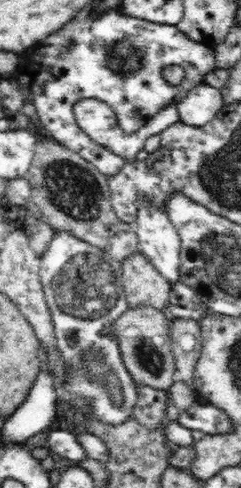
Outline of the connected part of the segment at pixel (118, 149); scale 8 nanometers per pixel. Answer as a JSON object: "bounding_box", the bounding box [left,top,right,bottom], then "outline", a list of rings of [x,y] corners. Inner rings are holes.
{"bounding_box":[73,99,179,164],"outline":[[[83,99],[73,108],[77,124],[89,135],[89,138],[94,139],[95,143],[107,149],[108,152],[117,156],[124,161],[125,164],[133,164],[137,161],[137,155],[144,150],[145,140],[149,140],[151,136],[159,134],[164,128],[170,124],[179,121],[176,111],[176,105],[171,104],[165,110],[161,110],[155,118],[149,120],[143,128],[127,134],[118,123],[118,117],[114,114],[113,109],[103,101],[97,99]]]}

